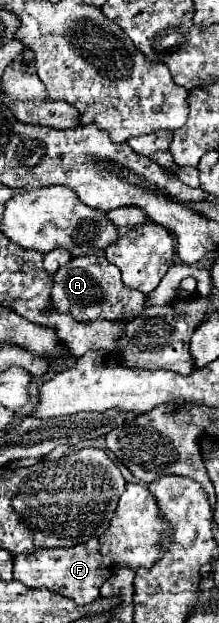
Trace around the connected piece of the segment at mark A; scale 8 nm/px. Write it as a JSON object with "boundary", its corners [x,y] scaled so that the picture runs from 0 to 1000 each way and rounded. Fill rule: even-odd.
{"boundary":[[[452,404],[443,411],[370,411],[333,414],[315,424],[242,440],[242,462],[233,462],[233,498],[324,504],[342,514],[534,514],[571,507],[589,517],[616,507],[644,507],[671,494],[671,472],[616,469],[553,453],[553,437],[534,427],[479,417],[479,408]]]}

